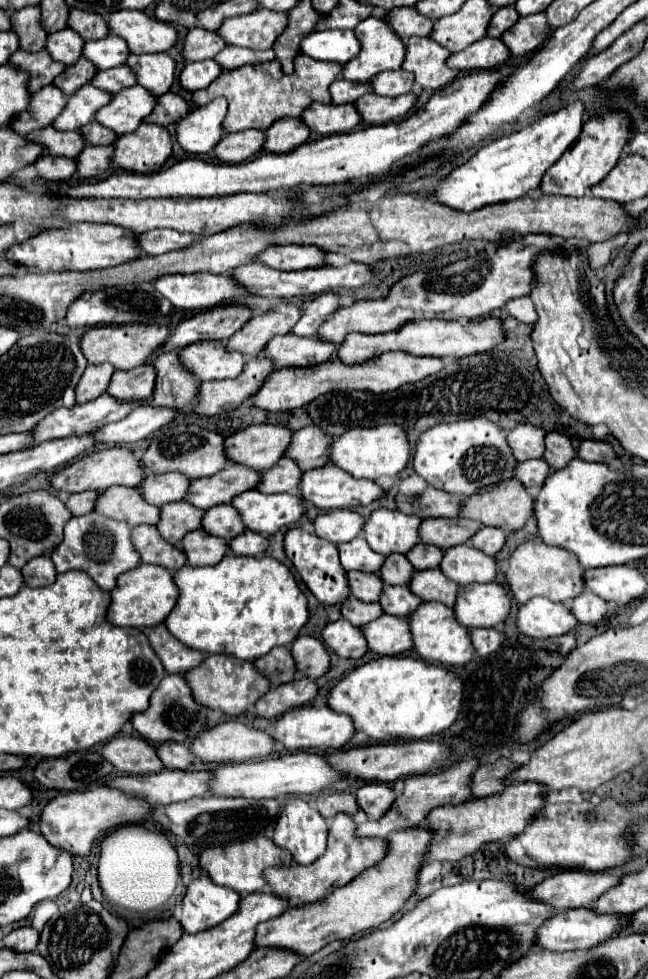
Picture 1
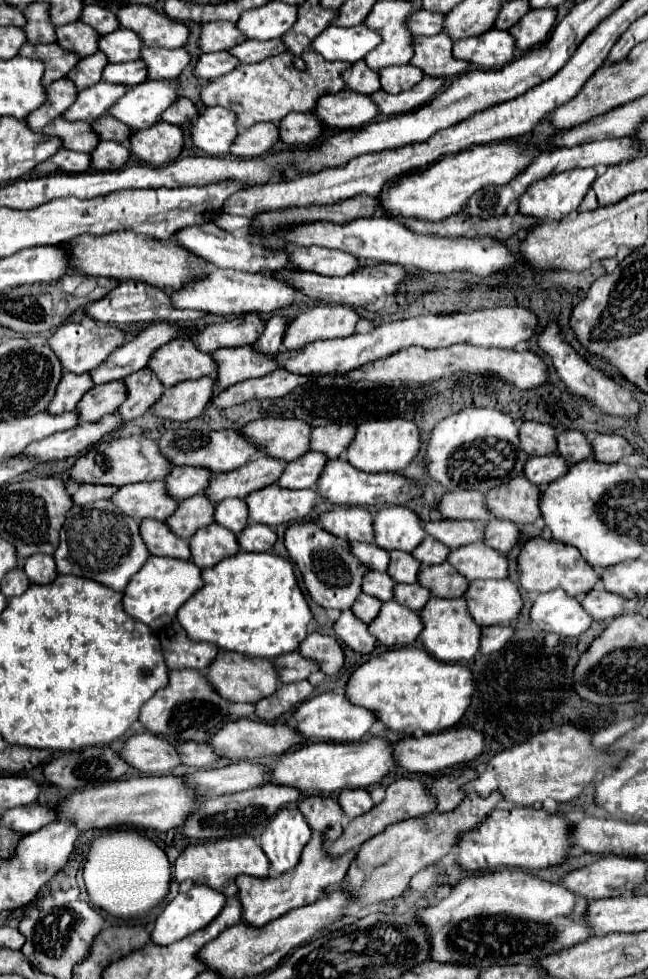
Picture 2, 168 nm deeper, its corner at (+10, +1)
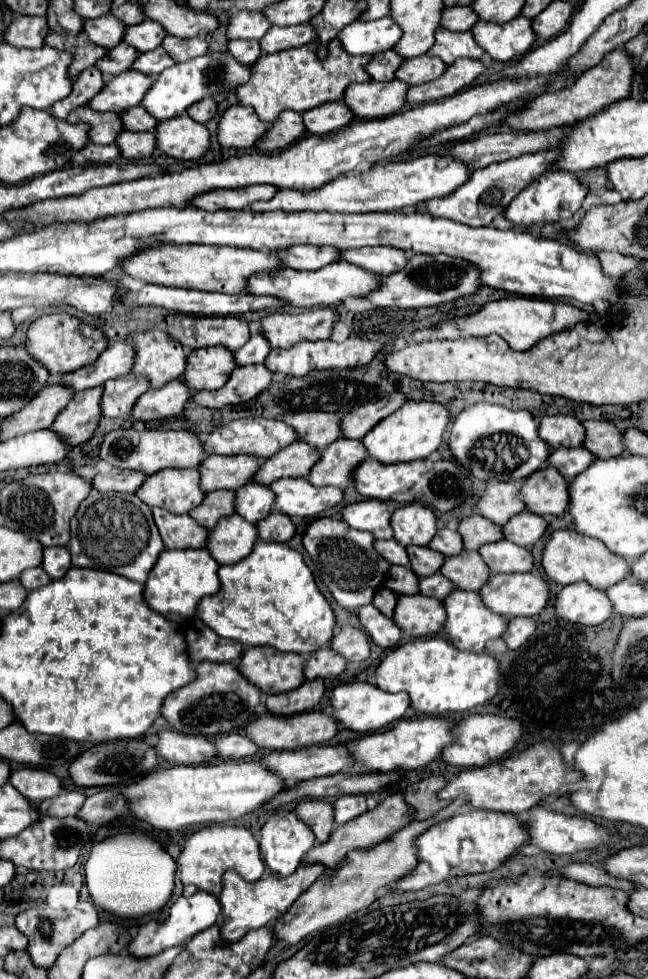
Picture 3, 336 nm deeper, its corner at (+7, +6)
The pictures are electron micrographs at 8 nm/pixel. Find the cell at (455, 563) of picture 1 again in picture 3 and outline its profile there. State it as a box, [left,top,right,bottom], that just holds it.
[480,540,534,572]

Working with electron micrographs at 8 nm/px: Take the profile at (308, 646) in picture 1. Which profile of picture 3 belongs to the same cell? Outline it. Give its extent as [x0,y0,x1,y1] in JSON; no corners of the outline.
[330,626,370,662]

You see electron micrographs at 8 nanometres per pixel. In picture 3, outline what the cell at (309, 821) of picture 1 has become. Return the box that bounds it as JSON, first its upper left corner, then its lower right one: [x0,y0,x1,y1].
[260,808,314,876]

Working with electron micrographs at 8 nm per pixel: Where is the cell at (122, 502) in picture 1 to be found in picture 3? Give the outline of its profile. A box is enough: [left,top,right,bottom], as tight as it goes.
[136,470,204,514]

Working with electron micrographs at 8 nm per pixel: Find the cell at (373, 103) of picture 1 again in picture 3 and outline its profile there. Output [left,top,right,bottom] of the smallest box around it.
[406,58,486,106]

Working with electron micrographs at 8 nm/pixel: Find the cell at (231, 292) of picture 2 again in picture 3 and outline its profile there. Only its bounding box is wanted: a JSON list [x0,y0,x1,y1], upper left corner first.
[246,262,380,308]

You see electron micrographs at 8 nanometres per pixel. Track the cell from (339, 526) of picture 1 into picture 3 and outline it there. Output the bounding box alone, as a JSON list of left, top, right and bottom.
[340,500,392,540]

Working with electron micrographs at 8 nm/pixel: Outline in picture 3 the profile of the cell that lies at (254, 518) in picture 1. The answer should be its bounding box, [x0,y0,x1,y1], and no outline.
[268,478,342,518]

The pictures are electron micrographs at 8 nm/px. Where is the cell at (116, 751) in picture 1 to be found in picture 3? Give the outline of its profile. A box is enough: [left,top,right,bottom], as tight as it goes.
[154,730,214,764]

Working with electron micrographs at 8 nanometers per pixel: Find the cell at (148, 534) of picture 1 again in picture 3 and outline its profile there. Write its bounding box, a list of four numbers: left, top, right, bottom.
[152,508,206,548]

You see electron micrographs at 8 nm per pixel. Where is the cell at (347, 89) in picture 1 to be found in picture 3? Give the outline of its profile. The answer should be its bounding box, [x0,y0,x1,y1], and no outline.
[366,50,402,82]

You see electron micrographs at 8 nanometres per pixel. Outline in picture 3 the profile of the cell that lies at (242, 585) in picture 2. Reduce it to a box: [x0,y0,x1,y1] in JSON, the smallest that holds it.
[198,542,334,654]

